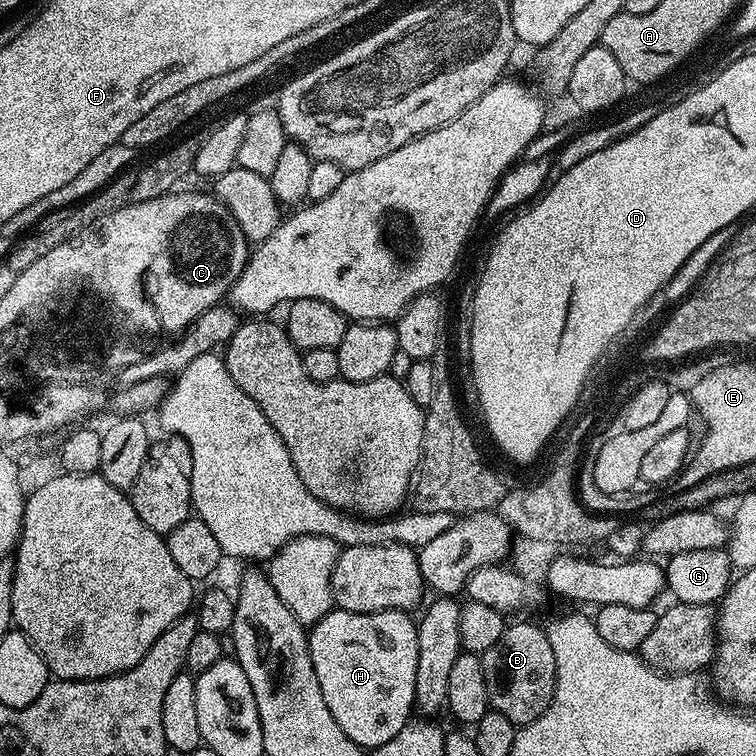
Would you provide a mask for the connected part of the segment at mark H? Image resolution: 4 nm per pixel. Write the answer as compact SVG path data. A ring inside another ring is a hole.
M336 608L327 612L308 632L308 649L314 662L314 674L318 674L318 686L322 686L322 698L334 714L334 722L346 730L348 737L365 750L390 742L413 719L416 703L416 675L418 674L417 621L411 620L404 610L391 612L347 612Z

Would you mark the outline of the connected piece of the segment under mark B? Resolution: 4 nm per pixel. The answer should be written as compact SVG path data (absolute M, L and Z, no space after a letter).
M512 624L504 629L502 638L482 654L489 705L506 714L510 722L523 726L537 720L552 704L556 689L556 663L550 638L536 624Z

